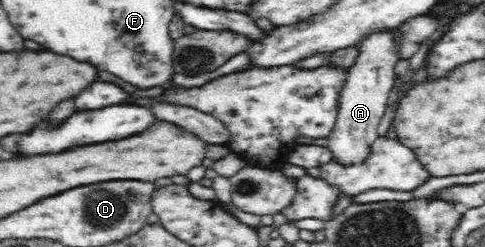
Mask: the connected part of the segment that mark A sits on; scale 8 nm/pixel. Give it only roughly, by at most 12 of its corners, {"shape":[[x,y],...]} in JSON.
{"shape":[[395,31],[356,43],[328,144],[363,163],[401,60]]}

